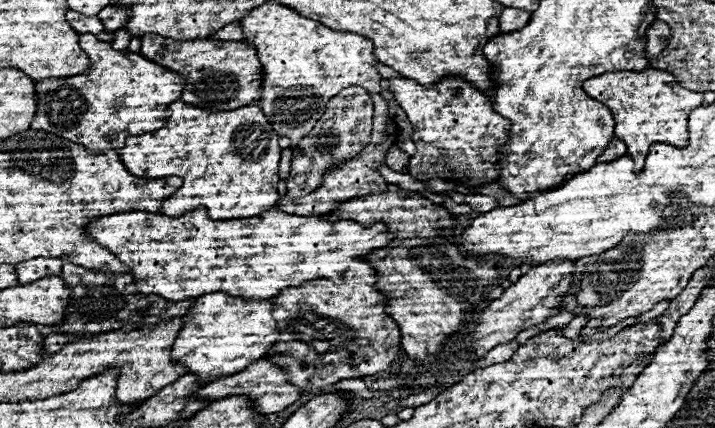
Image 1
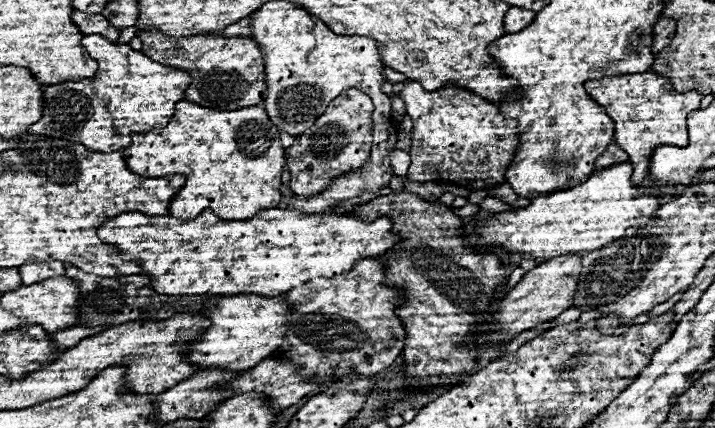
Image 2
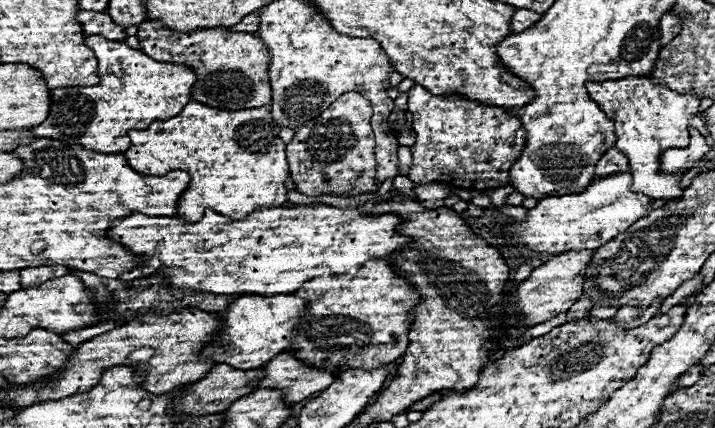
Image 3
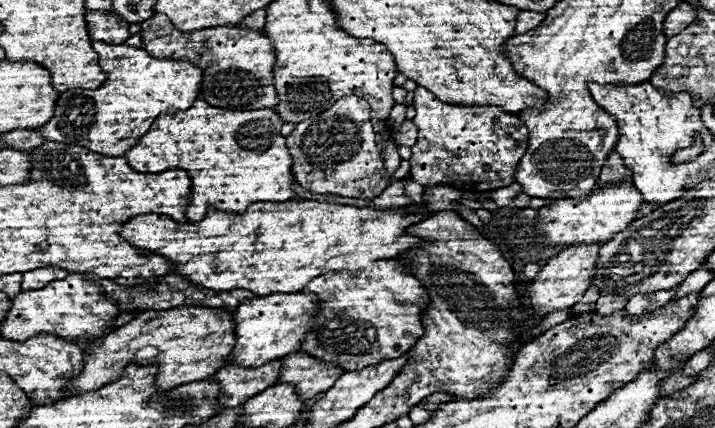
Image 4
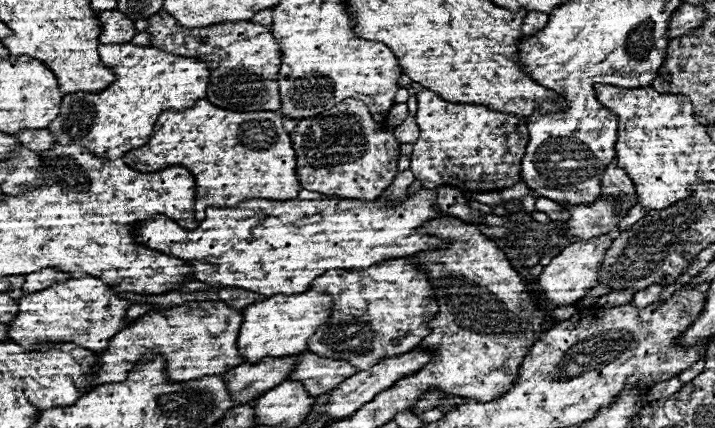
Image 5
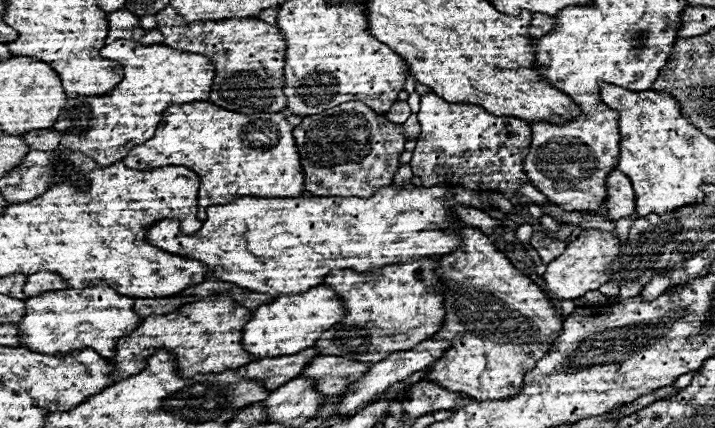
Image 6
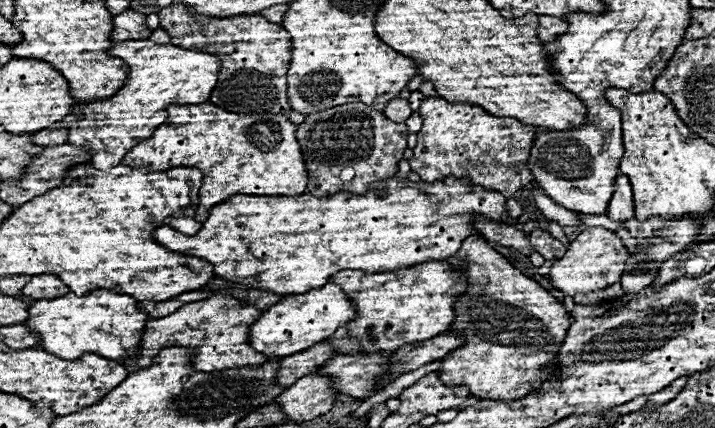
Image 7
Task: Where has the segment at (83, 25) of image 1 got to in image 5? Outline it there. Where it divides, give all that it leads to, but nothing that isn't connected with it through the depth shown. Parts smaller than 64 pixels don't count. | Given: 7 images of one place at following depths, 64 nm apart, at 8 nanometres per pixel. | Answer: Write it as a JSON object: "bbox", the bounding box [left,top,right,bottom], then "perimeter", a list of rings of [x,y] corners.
{"bbox":[100,10,138,42],"perimeter":[[[106,10],[100,14],[102,34],[100,42],[130,42],[138,32],[130,18],[124,18],[118,10]]]}

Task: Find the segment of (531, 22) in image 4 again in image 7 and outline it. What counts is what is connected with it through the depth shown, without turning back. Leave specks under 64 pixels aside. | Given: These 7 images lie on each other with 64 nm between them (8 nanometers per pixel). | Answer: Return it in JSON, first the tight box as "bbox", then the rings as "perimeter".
{"bbox":[538,16,568,42],"perimeter":[[[540,16],[538,38],[544,38],[544,42],[550,42],[552,38],[558,38],[560,34],[564,34],[564,30],[568,30],[568,22],[564,22],[562,18]]]}

